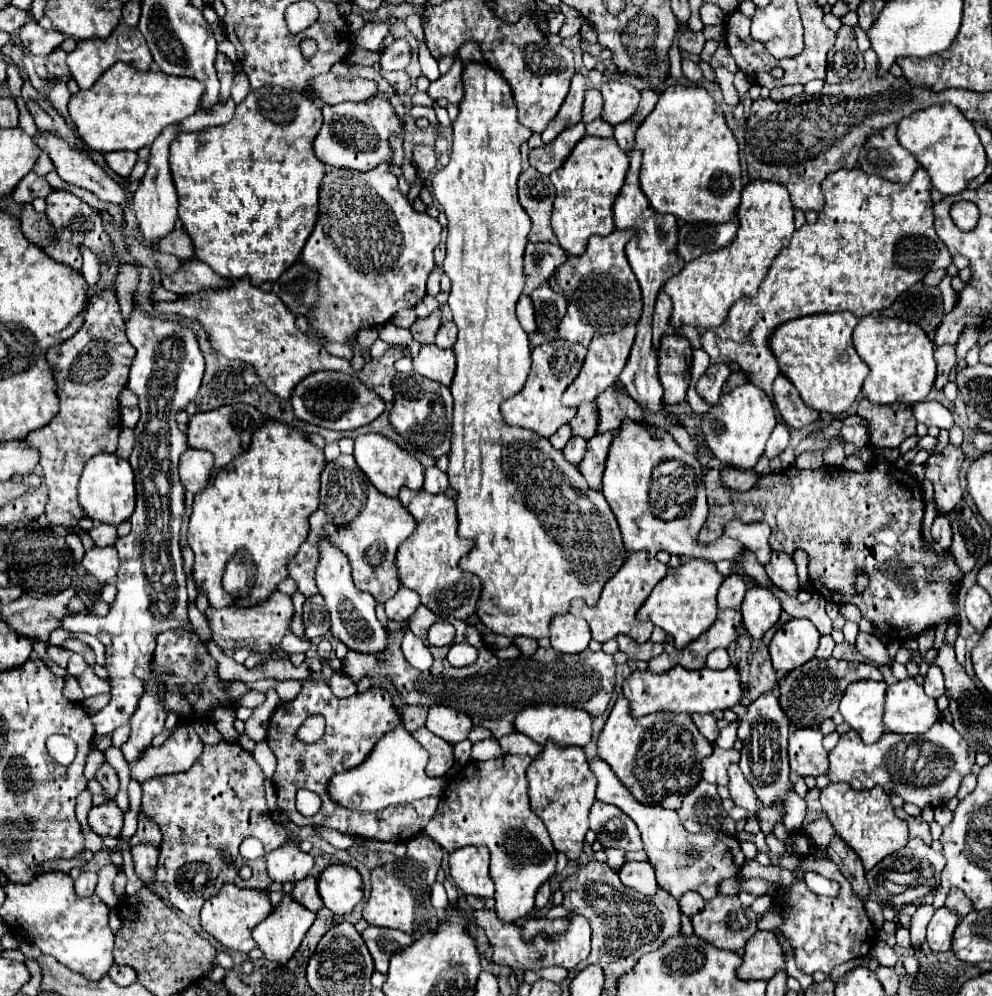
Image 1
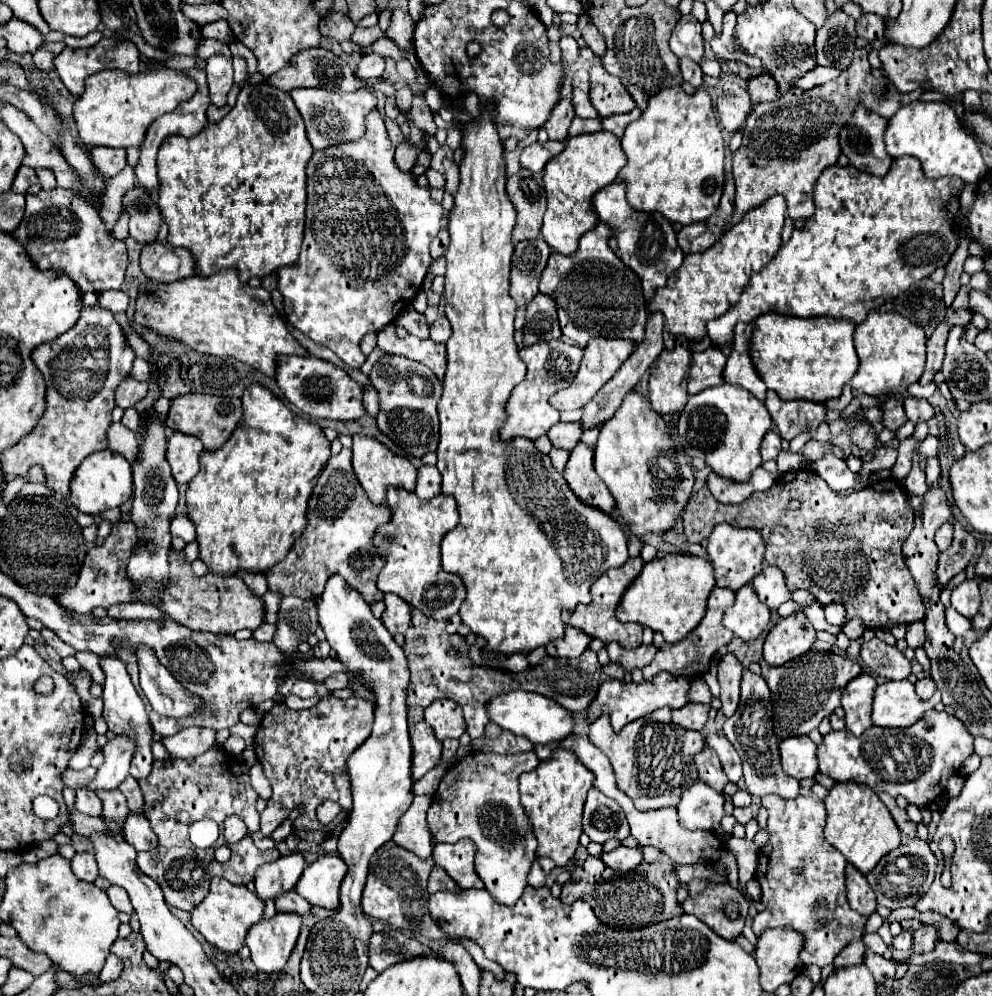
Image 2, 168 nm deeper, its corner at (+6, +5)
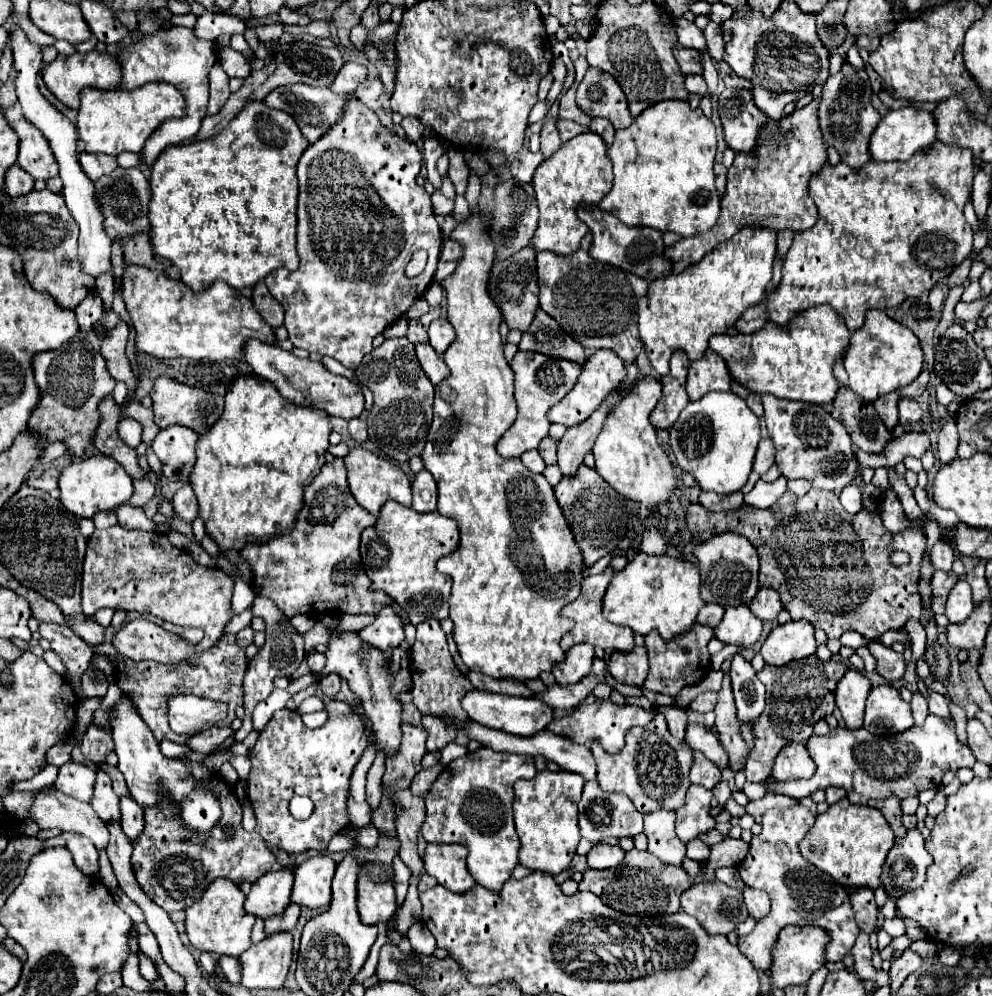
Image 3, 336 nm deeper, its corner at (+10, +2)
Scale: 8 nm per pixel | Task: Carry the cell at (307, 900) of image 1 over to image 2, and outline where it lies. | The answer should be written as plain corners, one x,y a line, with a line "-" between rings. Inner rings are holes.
288,891
288,895
280,895
280,899
276,899
276,911
304,915
310,911
310,903
304,897
300,897
296,891

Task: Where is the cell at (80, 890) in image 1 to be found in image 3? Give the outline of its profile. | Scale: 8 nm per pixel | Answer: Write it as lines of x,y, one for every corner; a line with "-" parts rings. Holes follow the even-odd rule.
72,836
68,838
66,848
72,854
72,860
76,868
88,876
98,876
98,852
94,844
84,836

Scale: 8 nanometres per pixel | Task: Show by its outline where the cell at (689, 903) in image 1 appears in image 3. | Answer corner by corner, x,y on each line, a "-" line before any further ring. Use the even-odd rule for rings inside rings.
726,836
720,844
712,846
704,870
704,880
714,880
714,872
720,866
738,866
738,862
746,856
746,852
748,852
748,844
744,840
732,840

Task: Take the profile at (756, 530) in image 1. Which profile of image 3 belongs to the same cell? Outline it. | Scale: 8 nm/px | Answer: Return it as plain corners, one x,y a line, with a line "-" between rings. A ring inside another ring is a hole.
734,532
716,534
710,540
698,544
694,548
694,556
698,558
698,568
702,574
700,590
706,602
714,602
724,608
752,602
758,592
758,554
744,536

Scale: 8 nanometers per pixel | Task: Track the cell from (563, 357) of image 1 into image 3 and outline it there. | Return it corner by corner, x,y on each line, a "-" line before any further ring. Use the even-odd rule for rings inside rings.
516,352
516,356
510,362
516,380
514,380
514,396
518,402
518,418
516,422
504,432
504,436
498,442
498,454
504,458
520,456
526,450
538,448
542,438
548,434
550,424
546,418
546,412
550,406
558,404
576,384
576,378
580,374
580,366
576,362
564,362
564,358
552,358
546,354
536,352

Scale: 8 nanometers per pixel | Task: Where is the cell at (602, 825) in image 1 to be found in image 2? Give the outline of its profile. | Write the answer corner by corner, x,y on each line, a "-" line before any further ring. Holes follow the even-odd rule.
592,787
584,805
584,833
590,841
608,841
608,839
626,839
630,827
622,807
606,797
600,789

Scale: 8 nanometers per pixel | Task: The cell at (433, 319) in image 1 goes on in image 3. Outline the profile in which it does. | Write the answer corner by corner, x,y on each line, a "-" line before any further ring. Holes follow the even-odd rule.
408,320
408,332
406,332
406,336
408,336
408,340
412,344
418,344
418,342
428,340
428,334
426,334
424,326
420,324
420,320

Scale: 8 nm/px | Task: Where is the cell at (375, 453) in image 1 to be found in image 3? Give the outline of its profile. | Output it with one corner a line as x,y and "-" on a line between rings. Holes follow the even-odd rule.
354,446
350,448
350,452
344,456
346,468
348,468
348,486
350,492
354,494
356,502
360,506
364,506
370,514
378,514
380,506
386,500
396,500
402,506
410,506
412,502
412,486
408,476
404,474
404,470
396,464
392,464
386,458
380,458
376,454
372,454
370,450
362,448
362,446

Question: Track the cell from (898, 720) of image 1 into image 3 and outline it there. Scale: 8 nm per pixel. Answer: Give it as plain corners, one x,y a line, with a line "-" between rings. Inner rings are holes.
874,686
868,694
864,728
872,734
896,734
908,730
914,724
910,704
900,696
900,692
890,686
-
876,726
880,730
876,730
-
884,728
884,730
882,730

